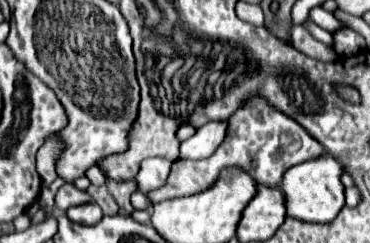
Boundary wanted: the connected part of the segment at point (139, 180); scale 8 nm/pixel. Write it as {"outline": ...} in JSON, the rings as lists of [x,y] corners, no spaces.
{"outline":[[[148,158],[142,162],[140,166],[140,172],[136,176],[136,186],[138,190],[148,196],[152,190],[160,188],[166,178],[168,178],[168,172],[170,172],[170,160],[164,160],[164,158]]]}

